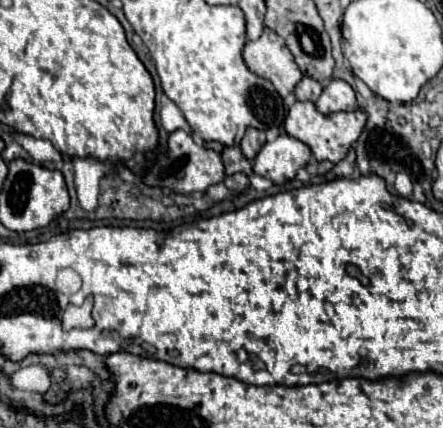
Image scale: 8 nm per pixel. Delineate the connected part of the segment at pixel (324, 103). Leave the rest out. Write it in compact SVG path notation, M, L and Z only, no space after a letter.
M332 79L328 87L324 87L320 99L316 101L316 109L324 115L336 111L356 111L356 95L354 89L340 79Z

